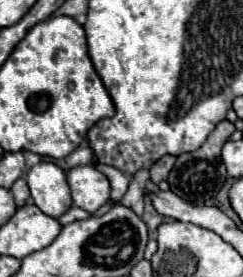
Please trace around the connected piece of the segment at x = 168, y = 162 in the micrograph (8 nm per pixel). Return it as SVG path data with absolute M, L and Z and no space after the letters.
M170 154L164 156L164 158L160 158L160 160L150 168L150 180L152 180L154 184L158 184L160 180L164 180L164 178L170 174L174 162L176 162L176 156L170 156Z

